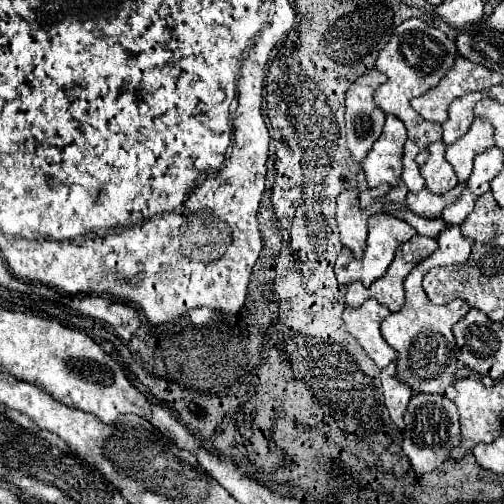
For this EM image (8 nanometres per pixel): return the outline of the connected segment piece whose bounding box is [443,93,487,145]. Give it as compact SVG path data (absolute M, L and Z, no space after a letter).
M469 93L457 97L449 107L449 119L443 123L443 143L455 143L473 123L473 107L477 101L485 99L485 93Z

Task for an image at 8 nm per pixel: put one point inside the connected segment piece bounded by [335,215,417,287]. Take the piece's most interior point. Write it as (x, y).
(386, 234)

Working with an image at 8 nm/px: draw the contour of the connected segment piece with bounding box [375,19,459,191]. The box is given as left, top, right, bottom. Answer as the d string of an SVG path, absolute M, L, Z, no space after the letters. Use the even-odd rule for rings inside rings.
M407 19L403 21L385 49L377 57L377 69L387 75L387 81L375 91L375 105L379 105L385 113L393 113L403 121L407 127L407 143L405 143L405 155L403 155L403 183L409 187L409 191L421 191L425 189L425 179L419 173L419 167L415 163L415 155L431 145L441 141L441 125L439 123L429 123L421 115L413 113L411 109L411 99L425 95L429 89L437 87L437 83L447 75L447 71L455 65L457 59L457 47L455 43L439 29L427 25L423 19Z

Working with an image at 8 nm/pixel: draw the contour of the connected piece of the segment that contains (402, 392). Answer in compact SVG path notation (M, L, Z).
M391 363L389 367L381 369L381 383L383 383L383 397L385 397L385 407L393 419L393 423L403 429L403 415L407 411L407 403L413 395L411 387L401 383L397 377L395 377L395 363Z

